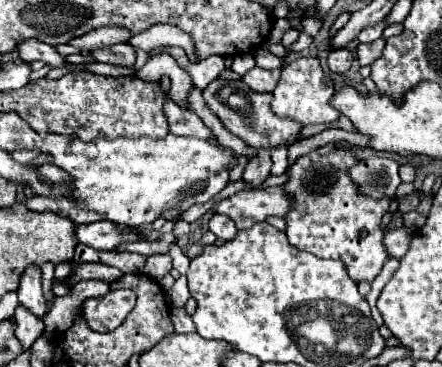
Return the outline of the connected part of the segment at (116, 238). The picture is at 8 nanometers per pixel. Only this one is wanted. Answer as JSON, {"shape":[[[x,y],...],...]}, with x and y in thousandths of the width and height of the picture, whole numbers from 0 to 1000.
{"shape":[[[224,599],[206,610],[179,610],[170,616],[170,643],[183,665],[197,665],[219,681],[260,681],[269,665],[283,659],[310,659],[310,654],[351,654],[371,635],[387,632],[394,621],[394,602],[378,602],[360,632],[337,632],[328,643],[314,643],[305,632],[265,621],[256,605]]]}

